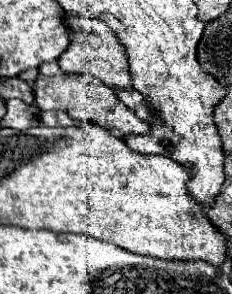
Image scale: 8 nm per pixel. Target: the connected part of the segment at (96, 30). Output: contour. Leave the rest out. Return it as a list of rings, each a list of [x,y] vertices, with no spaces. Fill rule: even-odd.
[[[68,16],[68,26],[76,32],[72,38],[72,44],[66,48],[66,52],[58,58],[58,64],[64,72],[78,72],[88,74],[112,88],[132,88],[128,62],[124,56],[124,46],[116,40],[116,34],[96,18],[80,18],[80,16]]]

